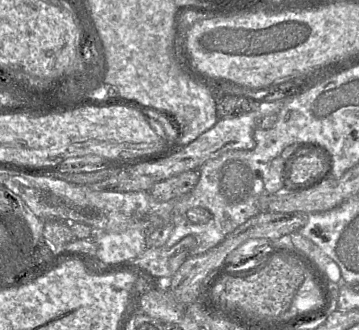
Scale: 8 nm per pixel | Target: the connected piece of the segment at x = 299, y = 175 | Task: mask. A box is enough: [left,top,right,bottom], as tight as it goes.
[284,149,327,188]

